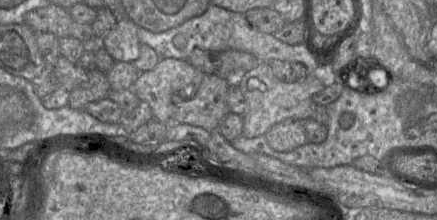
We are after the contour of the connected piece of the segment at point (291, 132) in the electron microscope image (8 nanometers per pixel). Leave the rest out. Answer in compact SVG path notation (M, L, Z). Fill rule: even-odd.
M288 118L274 124L264 136L277 152L291 152L308 142L304 121L297 118Z

